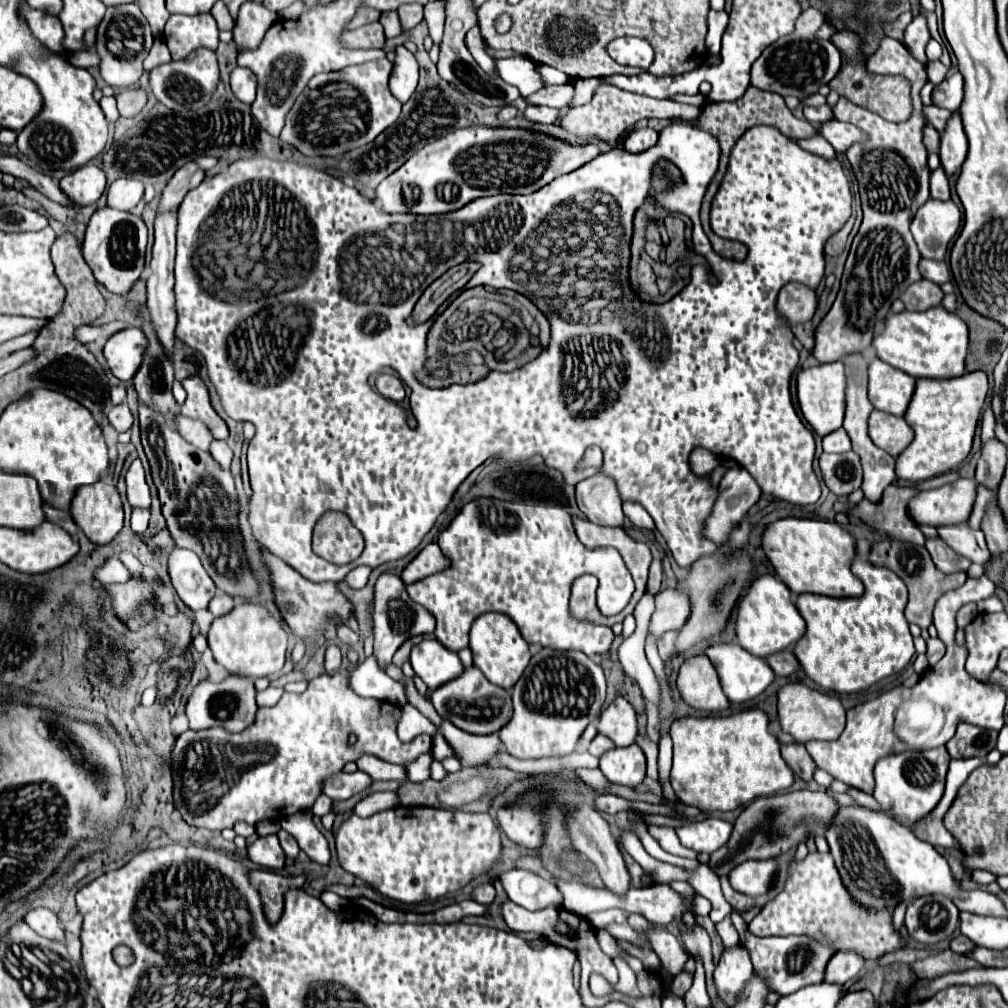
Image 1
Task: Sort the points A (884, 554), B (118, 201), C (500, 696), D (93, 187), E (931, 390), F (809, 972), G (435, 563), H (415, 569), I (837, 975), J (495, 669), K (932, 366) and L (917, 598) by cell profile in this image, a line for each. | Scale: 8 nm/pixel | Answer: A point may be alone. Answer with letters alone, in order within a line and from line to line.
A L
B
C
D
E
F
G H
I
J
K

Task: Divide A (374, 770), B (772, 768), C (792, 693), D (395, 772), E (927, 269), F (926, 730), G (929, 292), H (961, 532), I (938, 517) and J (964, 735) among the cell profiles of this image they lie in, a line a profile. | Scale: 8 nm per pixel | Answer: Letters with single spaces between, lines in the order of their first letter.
A D
B
C
E
F
G
H
I
J

